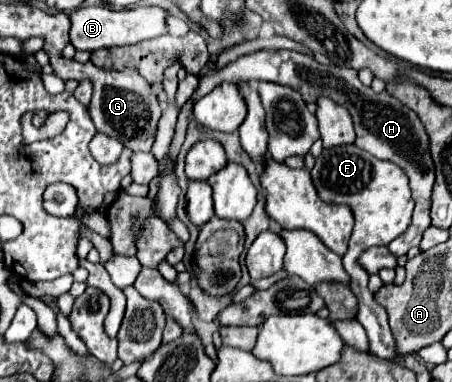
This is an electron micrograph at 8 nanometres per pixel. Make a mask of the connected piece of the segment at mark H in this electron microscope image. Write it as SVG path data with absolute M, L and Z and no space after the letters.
M257 51L245 57L239 57L237 61L225 65L221 69L221 81L231 81L231 83L241 83L241 81L271 81L279 83L285 87L291 87L301 93L301 97L307 103L315 103L317 95L331 97L333 101L339 101L339 105L345 105L353 117L355 125L355 145L373 153L377 159L387 159L399 165L407 177L409 185L413 191L413 201L415 201L415 211L413 211L413 221L407 227L401 237L391 241L387 249L399 259L407 255L411 247L417 247L421 241L423 231L429 227L429 209L431 209L431 193L433 193L433 183L435 183L435 165L429 153L429 137L425 133L425 127L419 119L419 115L391 97L387 91L383 93L373 93L371 87L365 89L365 85L359 81L355 69L347 67L333 67L333 65L321 65L313 57L297 51Z

